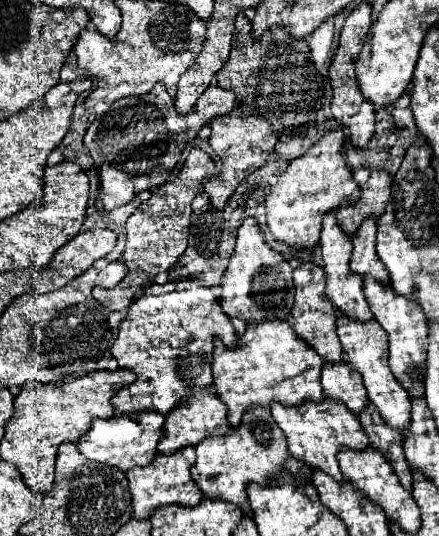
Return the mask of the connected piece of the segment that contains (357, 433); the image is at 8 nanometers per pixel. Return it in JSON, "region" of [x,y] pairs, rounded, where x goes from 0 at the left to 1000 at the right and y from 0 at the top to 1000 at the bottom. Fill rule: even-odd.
{"region":[[[738,744],[729,756],[692,752],[679,763],[656,763],[638,752],[620,752],[615,767],[620,767],[624,785],[633,789],[633,797],[651,812],[661,849],[670,856],[697,864],[706,875],[720,875],[720,879],[752,886],[770,901],[779,901],[779,882],[774,882],[770,856],[765,856],[770,841],[779,834],[793,834],[806,841],[829,841],[838,834],[838,815],[834,815],[829,800],[820,797],[815,778],[793,771],[793,763],[784,756],[774,756],[770,748]]]}

